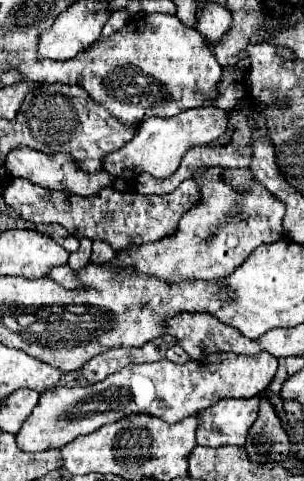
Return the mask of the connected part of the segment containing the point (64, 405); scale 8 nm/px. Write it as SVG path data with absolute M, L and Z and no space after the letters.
M267 351L257 355L219 353L219 367L201 361L177 365L169 359L157 363L137 363L123 367L105 381L89 387L57 387L39 397L33 415L17 433L23 451L35 453L49 447L63 447L79 435L87 435L107 423L115 423L131 413L149 413L167 423L177 423L189 415L203 411L227 397L255 397L265 391L277 371L277 359Z

